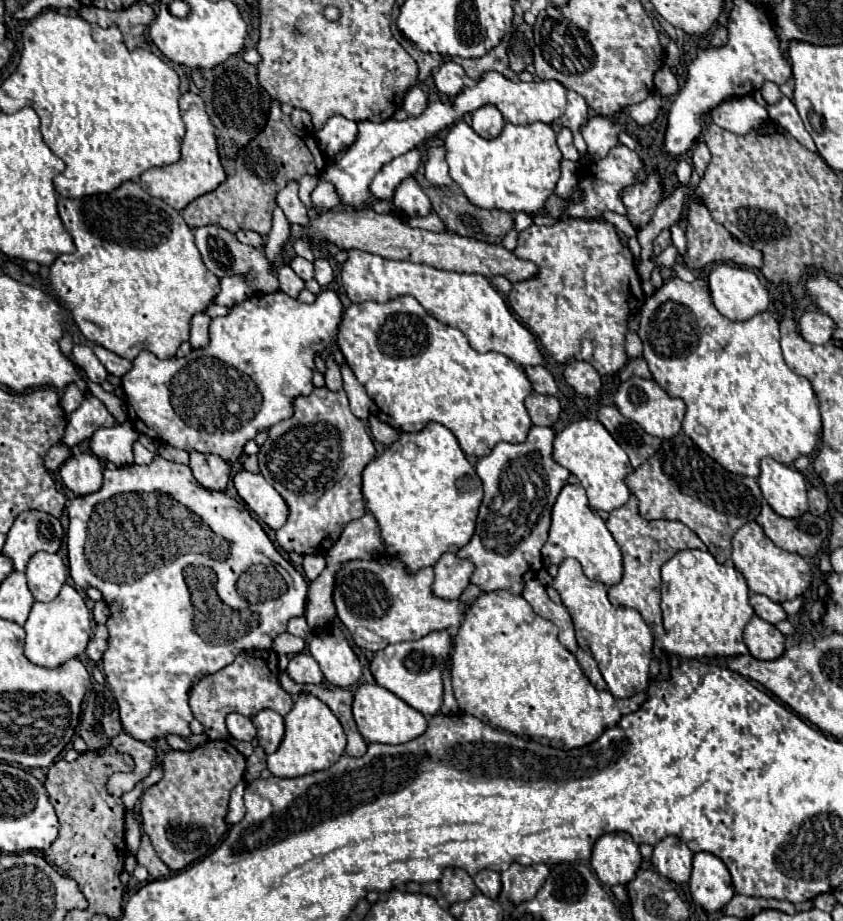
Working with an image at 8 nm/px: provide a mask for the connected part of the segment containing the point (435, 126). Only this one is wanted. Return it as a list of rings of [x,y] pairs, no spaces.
[[[489,70],[475,82],[475,86],[467,86],[459,94],[455,94],[447,100],[429,102],[427,108],[423,110],[423,114],[419,114],[419,116],[409,116],[407,120],[401,120],[401,122],[395,118],[389,118],[385,122],[359,122],[357,140],[347,148],[347,152],[341,156],[341,160],[337,160],[335,164],[327,166],[321,172],[321,178],[335,184],[337,194],[343,204],[351,204],[351,206],[369,204],[369,202],[373,202],[373,198],[369,194],[369,184],[371,184],[373,176],[383,168],[383,164],[417,148],[419,144],[425,144],[427,140],[439,136],[443,130],[447,130],[449,126],[459,122],[465,114],[475,112],[477,108],[487,106],[487,104],[495,106],[503,114],[505,122],[511,122],[511,124],[531,124],[531,122],[541,120],[551,126],[567,126],[569,130],[573,130],[573,142],[580,153],[579,162],[581,164],[592,163],[592,158],[587,153],[587,147],[582,147],[582,143],[577,143],[579,128],[589,116],[589,106],[577,92],[561,86],[561,82],[553,82],[553,80],[513,82],[507,76],[503,76],[495,70]]]

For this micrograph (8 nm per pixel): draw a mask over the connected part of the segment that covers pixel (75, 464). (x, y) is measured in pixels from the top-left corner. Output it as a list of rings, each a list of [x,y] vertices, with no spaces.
[[[75,454],[61,466],[63,484],[75,494],[91,494],[101,488],[101,464],[93,454]]]

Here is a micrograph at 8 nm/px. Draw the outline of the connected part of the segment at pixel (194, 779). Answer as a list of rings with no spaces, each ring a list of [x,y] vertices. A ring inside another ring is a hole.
[[[209,740],[193,750],[171,750],[163,758],[165,774],[159,784],[147,788],[139,800],[139,814],[141,814],[141,828],[151,838],[157,854],[161,854],[161,860],[171,870],[183,870],[191,862],[211,854],[225,832],[229,830],[229,824],[225,820],[229,812],[229,794],[237,782],[243,780],[245,774],[245,756],[231,746],[227,740]]]

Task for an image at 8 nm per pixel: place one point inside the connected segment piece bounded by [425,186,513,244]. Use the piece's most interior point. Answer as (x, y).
(460, 216)

